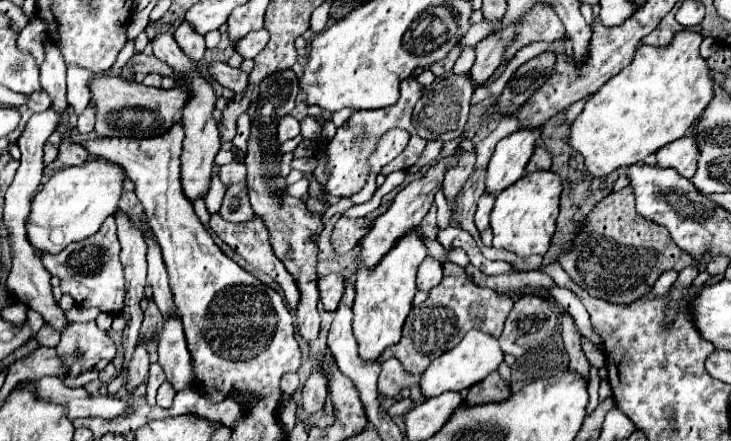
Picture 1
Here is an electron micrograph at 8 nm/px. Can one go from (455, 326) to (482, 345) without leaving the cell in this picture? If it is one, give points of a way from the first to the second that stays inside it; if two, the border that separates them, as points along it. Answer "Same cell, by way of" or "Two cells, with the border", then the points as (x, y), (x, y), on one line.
Two cells, with the border (425, 372), (435, 358), (444, 354), (447, 350), (452, 350), (470, 331), (486, 332), (486, 335), (491, 335), (494, 339), (498, 339)

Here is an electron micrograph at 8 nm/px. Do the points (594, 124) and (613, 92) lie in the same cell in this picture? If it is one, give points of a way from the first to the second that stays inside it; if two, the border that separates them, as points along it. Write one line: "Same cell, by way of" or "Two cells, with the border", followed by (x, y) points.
Same cell, by way of (609, 111)

